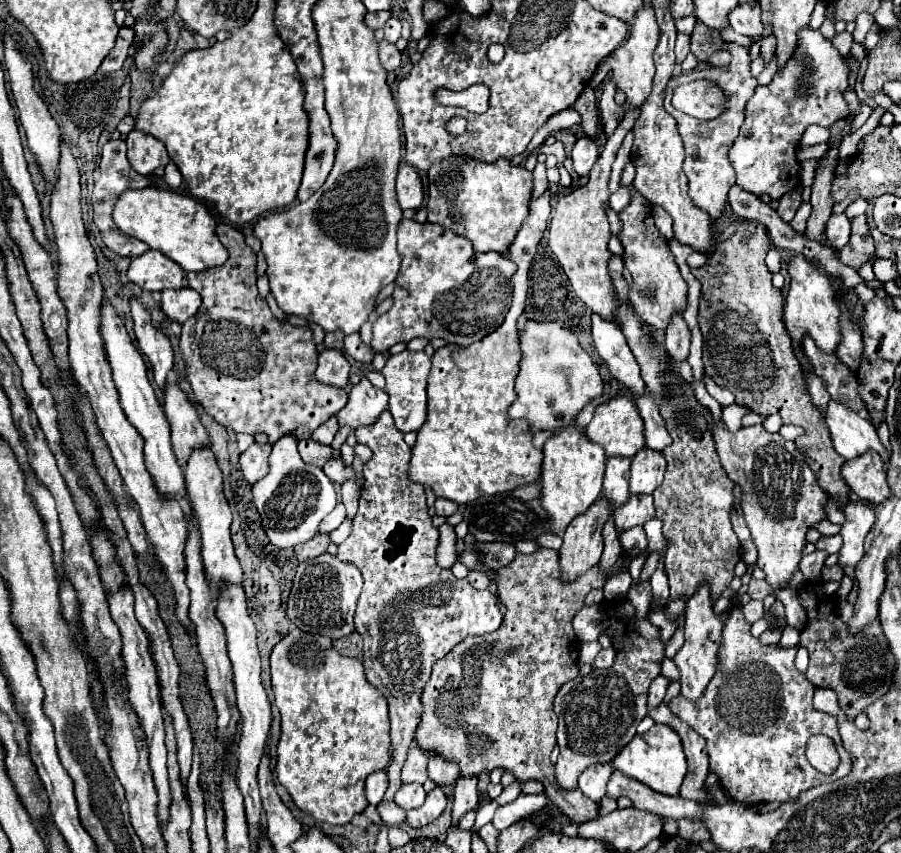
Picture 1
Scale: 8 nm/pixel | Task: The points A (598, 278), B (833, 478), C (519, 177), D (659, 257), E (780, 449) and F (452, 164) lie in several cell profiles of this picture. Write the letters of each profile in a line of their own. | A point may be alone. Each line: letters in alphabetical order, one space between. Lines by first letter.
A
B
C F
D
E

